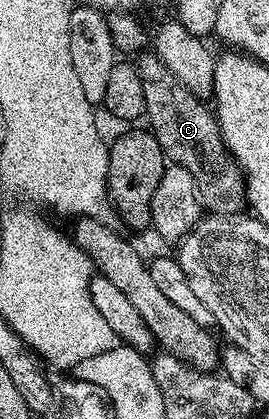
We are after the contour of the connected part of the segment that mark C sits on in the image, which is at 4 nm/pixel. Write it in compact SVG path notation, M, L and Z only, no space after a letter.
M143 51L134 58L133 66L139 73L144 91L144 114L149 132L163 149L163 156L170 164L185 167L199 188L199 200L204 210L219 215L231 215L248 204L247 178L227 150L215 114L202 100L182 85L169 71L169 67L154 51Z

